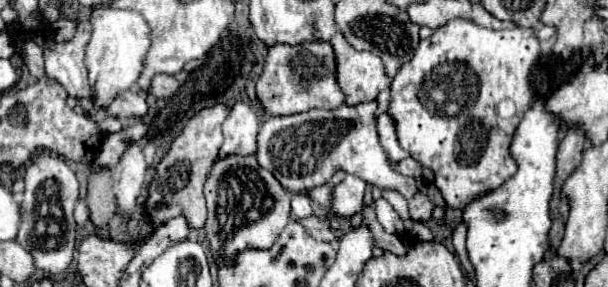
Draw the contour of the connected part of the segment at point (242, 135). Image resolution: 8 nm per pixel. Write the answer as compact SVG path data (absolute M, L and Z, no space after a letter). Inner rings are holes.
M237 101L231 107L229 117L223 121L223 145L215 161L227 155L243 155L243 157L253 155L257 131L259 131L259 123L255 111L247 103Z

